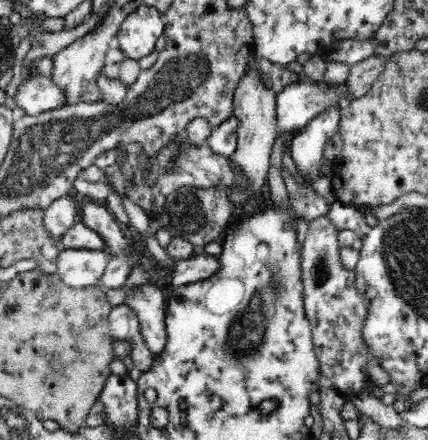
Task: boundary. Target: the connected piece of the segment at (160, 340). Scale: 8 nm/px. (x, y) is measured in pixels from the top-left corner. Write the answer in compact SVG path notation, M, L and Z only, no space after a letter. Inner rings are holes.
M152 284L129 291L125 303L139 318L141 333L149 351L159 355L167 345L165 313L167 303L163 291Z

